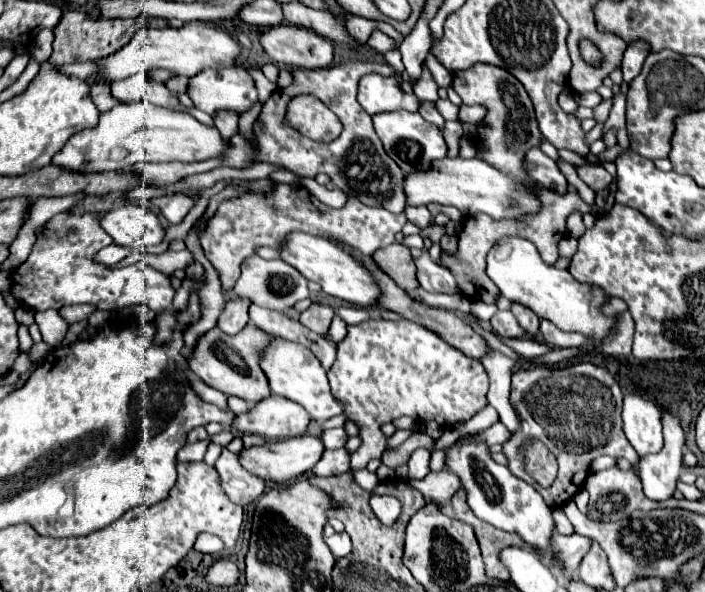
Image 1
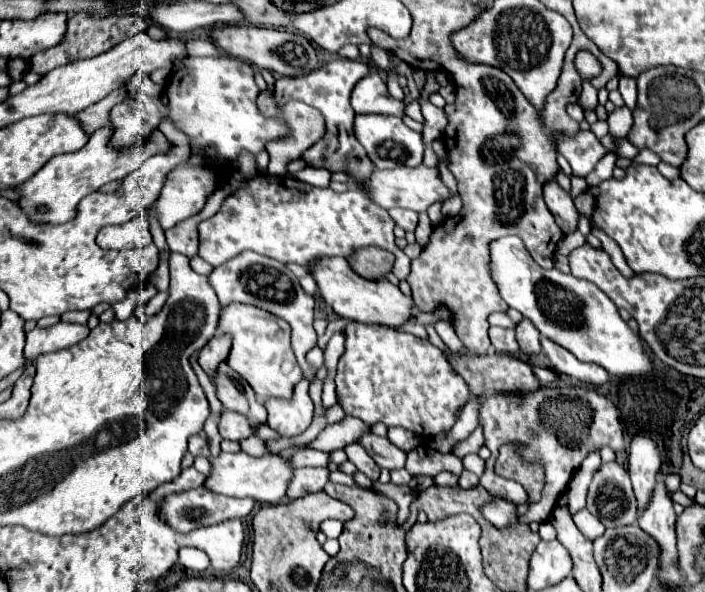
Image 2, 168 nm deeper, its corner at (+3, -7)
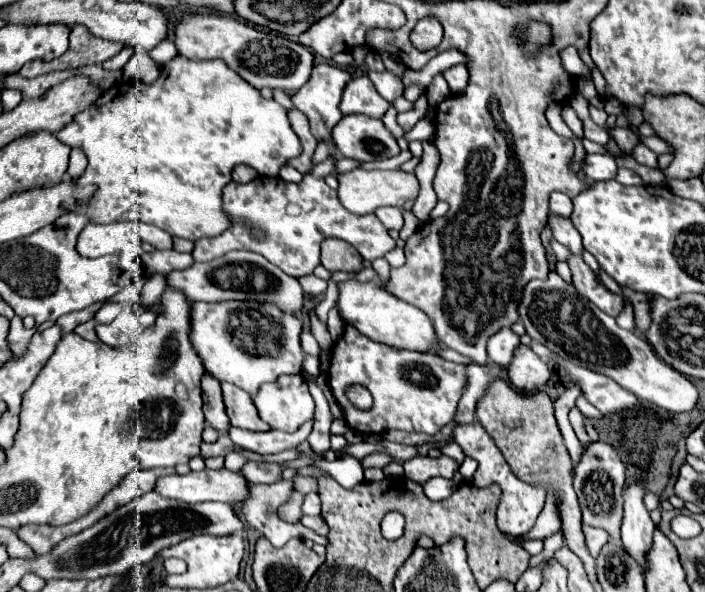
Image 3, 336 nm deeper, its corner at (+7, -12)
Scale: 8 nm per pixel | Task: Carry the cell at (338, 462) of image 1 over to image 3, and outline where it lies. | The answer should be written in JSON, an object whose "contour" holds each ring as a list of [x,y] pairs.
{"contour":[[[280,480],[270,486],[254,484],[248,490],[252,492],[252,496],[248,496],[248,500],[242,500],[240,516],[244,518],[244,522],[248,522],[248,526],[258,530],[262,536],[266,536],[274,546],[284,546],[292,538],[309,539],[327,546],[327,537],[317,535],[301,523],[285,525],[276,514],[278,506],[288,500],[292,488],[294,488],[292,480]]]}

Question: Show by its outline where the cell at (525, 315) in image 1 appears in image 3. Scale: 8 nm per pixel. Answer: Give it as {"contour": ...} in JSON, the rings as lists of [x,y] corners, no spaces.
{"contour":[[[518,346],[508,368],[508,382],[518,392],[534,394],[542,390],[542,386],[552,378],[552,374],[554,372],[530,350],[530,346]]]}

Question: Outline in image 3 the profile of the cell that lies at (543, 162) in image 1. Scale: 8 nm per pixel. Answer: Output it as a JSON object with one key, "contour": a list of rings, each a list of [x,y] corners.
{"contour":[[[550,216],[550,226],[552,226],[552,234],[554,238],[564,244],[572,254],[582,254],[582,238],[578,234],[578,230],[572,226],[570,220],[566,218],[558,218],[558,216]]]}

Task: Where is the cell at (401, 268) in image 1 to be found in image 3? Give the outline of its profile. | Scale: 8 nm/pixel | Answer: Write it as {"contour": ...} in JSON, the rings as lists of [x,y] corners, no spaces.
{"contour":[[[328,238],[322,244],[322,266],[330,272],[358,272],[362,268],[362,258],[348,242]]]}

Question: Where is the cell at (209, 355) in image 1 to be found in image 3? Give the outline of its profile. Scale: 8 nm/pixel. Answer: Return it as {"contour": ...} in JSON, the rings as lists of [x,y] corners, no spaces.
{"contour":[[[224,382],[222,384],[222,394],[224,394],[224,404],[226,404],[226,414],[230,418],[230,424],[242,430],[250,432],[266,432],[270,430],[268,424],[264,424],[258,418],[258,410],[248,396],[248,392]]]}

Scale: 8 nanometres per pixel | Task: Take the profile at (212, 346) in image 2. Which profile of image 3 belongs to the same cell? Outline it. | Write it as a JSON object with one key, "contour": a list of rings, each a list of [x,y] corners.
{"contour":[[[210,374],[202,378],[202,398],[204,398],[204,416],[206,416],[206,422],[218,432],[218,436],[228,434],[230,420],[228,420],[228,416],[224,412],[220,382],[214,380]]]}

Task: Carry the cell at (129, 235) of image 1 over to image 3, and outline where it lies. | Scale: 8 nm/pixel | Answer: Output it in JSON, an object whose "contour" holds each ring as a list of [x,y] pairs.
{"contour":[[[134,222],[116,224],[86,224],[78,236],[76,250],[86,258],[104,254],[122,254],[128,248],[140,246],[140,234]]]}

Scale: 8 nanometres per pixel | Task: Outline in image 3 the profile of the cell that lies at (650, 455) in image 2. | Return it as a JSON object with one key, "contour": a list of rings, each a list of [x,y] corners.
{"contour":[[[640,484],[630,486],[624,492],[624,520],[622,520],[622,546],[646,570],[646,554],[652,548],[654,522],[650,520],[648,510],[642,504],[644,490]]]}

